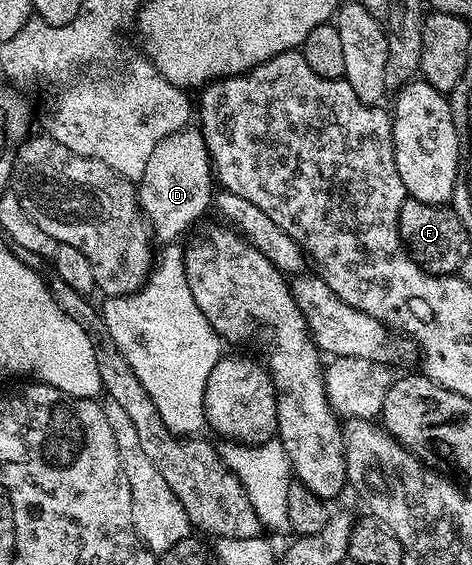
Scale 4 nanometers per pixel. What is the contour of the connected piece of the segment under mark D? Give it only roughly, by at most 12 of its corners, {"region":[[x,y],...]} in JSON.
{"region":[[199,129],[166,136],[138,180],[155,241],[187,235],[213,205]]}

